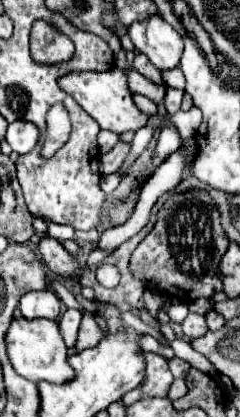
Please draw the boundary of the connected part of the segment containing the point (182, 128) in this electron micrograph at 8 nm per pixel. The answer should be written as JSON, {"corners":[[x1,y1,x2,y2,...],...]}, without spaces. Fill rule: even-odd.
{"corners":[[192,106,188,112,178,110,178,112,172,114,172,116,170,116,170,114,164,114,164,116,162,116,162,122,156,126,156,130,162,130,162,128,166,128,168,124,172,124,172,126,178,130,180,138,186,140,186,138,192,138,192,136,196,134,200,122,202,122,202,114,200,114,200,110,198,110,196,106]]}

